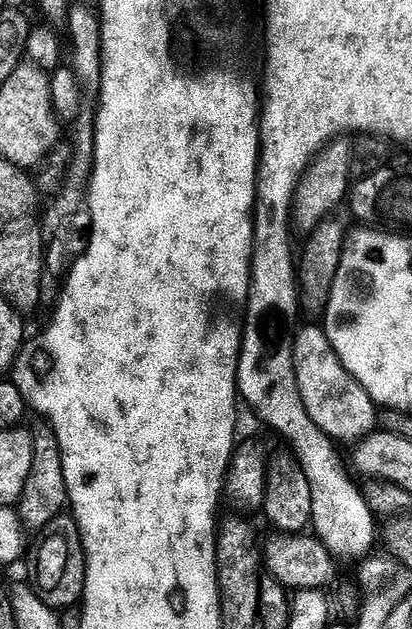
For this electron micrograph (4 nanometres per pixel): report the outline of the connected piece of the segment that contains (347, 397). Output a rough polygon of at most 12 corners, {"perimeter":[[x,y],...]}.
{"perimeter":[[324,328],[294,334],[308,417],[334,441],[376,430],[379,409]]}

